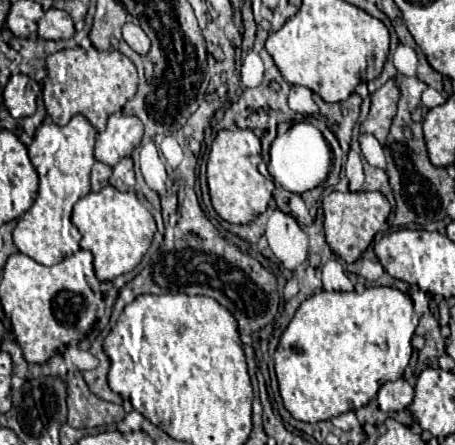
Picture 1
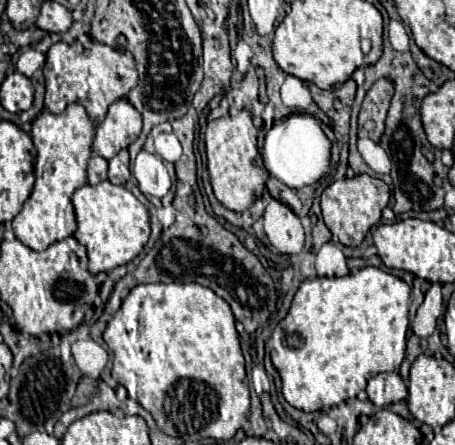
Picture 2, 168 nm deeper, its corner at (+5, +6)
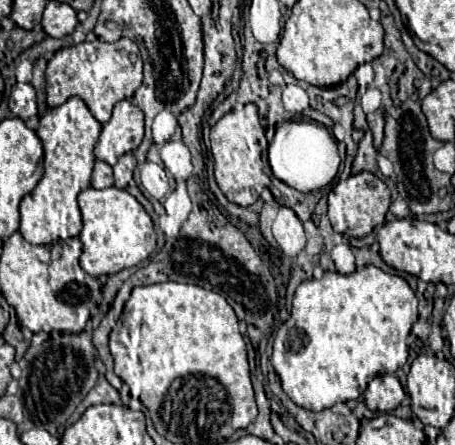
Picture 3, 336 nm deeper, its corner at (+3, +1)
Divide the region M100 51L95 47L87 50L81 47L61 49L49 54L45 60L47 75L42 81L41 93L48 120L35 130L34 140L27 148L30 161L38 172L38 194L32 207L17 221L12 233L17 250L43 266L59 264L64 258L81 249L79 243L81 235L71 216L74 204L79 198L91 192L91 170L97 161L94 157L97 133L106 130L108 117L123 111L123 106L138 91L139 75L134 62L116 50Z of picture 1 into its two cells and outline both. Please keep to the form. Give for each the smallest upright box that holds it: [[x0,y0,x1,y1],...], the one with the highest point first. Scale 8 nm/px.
[[41,47,139,133],[12,114,97,266]]

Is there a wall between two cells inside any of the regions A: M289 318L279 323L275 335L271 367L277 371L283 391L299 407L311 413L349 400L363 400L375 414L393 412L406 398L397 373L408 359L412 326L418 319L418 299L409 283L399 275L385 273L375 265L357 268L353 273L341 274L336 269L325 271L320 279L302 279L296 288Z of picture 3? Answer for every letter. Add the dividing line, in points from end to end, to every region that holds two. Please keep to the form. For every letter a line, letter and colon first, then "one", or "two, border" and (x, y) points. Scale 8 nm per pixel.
A: two, border (396, 374), (381, 373), (376, 376), (364, 389), (361, 399)

